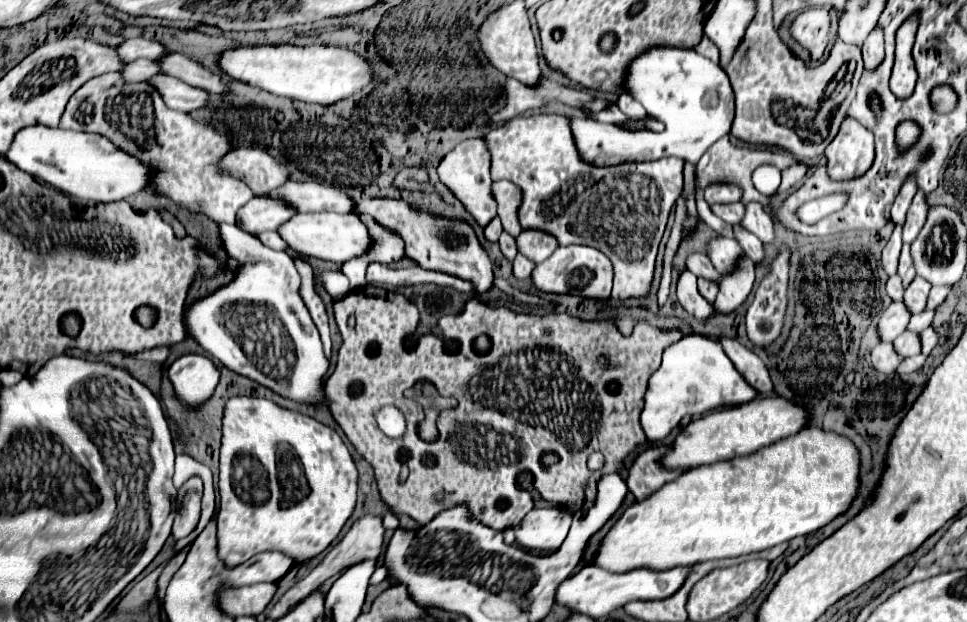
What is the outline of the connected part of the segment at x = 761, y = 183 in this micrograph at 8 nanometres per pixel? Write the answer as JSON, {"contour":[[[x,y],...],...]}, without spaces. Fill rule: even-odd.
{"contour":[[[760,166],[754,170],[756,190],[764,196],[774,196],[780,186],[780,170],[776,166]]]}

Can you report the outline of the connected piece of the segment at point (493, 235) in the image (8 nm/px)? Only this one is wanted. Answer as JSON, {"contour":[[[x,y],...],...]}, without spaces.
{"contour":[[[496,216],[496,218],[490,220],[490,224],[484,228],[484,234],[486,234],[486,238],[488,238],[490,242],[498,242],[502,230],[504,230],[504,228],[502,228],[502,222],[500,222],[500,218]]]}

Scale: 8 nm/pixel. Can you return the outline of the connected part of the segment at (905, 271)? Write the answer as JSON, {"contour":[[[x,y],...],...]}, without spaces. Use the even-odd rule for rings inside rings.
{"contour":[[[904,244],[904,248],[902,248],[900,266],[898,266],[898,274],[902,276],[902,282],[904,282],[904,286],[908,286],[908,284],[912,282],[912,278],[916,276],[914,262],[912,262],[912,254],[910,254],[910,246],[908,246],[908,244]]]}

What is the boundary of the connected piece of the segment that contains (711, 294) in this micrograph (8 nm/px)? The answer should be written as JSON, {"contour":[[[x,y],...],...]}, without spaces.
{"contour":[[[698,278],[698,290],[700,290],[700,294],[706,298],[706,300],[710,300],[710,304],[714,302],[714,298],[716,298],[716,292],[718,292],[718,284],[714,282],[714,280],[708,280],[708,278]]]}

